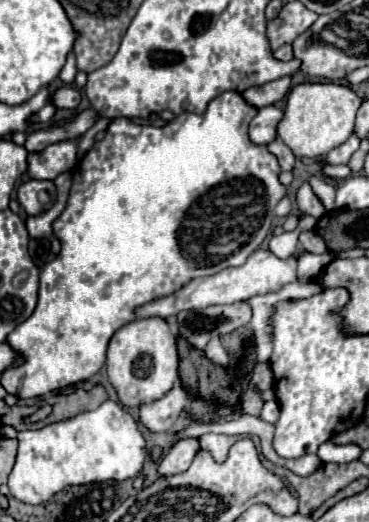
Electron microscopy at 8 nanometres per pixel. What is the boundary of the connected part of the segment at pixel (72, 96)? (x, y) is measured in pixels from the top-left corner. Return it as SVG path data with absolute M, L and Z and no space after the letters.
M62 87L62 89L56 91L52 101L58 109L76 109L82 101L82 93L74 87Z

